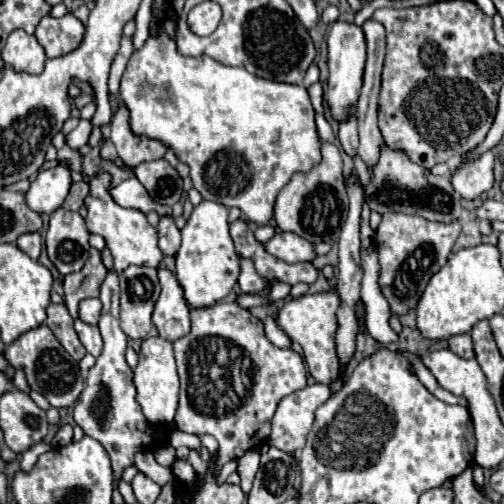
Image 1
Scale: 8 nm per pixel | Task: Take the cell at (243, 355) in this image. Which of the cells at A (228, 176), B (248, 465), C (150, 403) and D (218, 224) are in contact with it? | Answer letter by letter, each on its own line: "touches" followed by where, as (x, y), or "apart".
A: apart
B: touches (247, 451)
C: touches (178, 380)
D: touches (208, 305)

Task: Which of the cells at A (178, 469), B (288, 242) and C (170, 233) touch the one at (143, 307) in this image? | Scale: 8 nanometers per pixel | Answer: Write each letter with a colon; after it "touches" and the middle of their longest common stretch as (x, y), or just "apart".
A: apart
B: apart
C: apart

